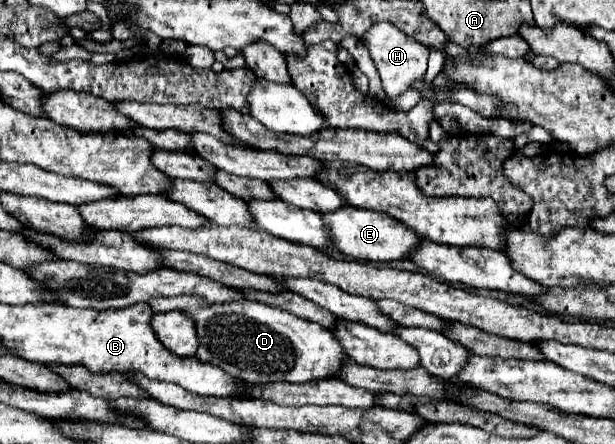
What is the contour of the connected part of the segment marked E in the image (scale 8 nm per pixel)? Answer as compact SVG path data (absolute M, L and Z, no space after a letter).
M347 205L347 207L341 207L339 211L321 215L321 219L329 229L333 247L353 259L375 261L375 263L397 261L397 259L407 259L407 255L417 247L415 231L407 229L403 223L399 223L397 219L391 219L383 213L363 211L363 209Z

